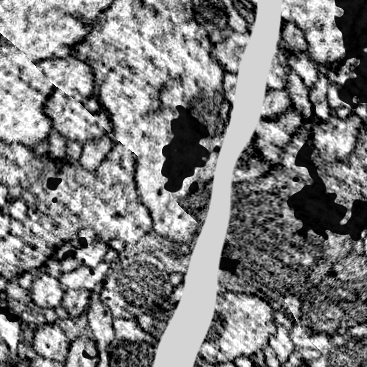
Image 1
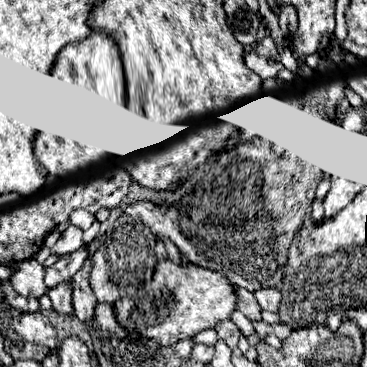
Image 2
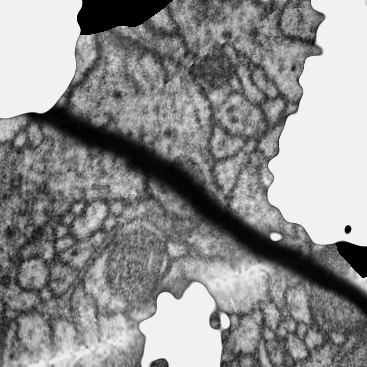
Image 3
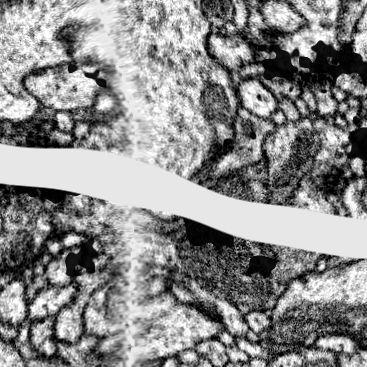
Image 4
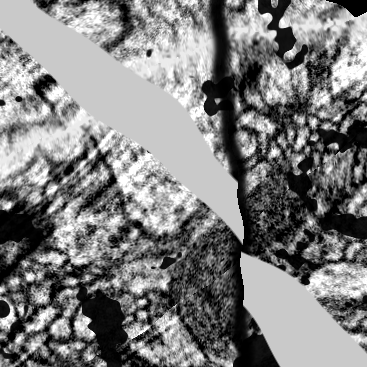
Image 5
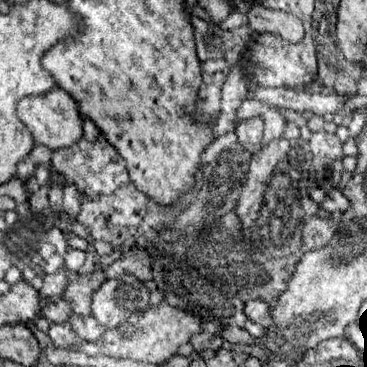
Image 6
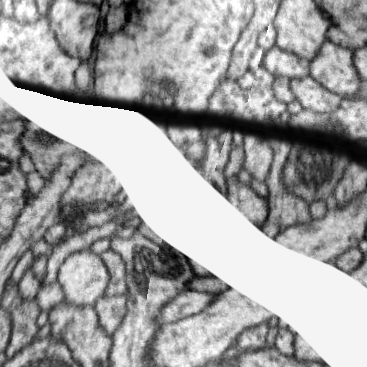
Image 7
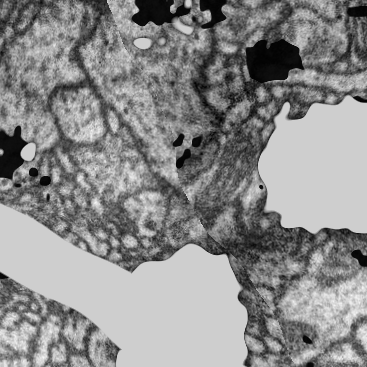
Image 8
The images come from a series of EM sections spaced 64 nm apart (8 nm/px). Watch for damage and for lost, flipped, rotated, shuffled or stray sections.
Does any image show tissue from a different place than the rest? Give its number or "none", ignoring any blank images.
7

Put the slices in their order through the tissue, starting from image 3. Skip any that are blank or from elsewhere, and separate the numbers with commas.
3, 1, 2, 4, 5, 6, 8

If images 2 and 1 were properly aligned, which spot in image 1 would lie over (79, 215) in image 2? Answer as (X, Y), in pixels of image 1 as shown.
(94, 238)

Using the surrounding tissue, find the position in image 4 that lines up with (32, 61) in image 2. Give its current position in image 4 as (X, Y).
(10, 73)

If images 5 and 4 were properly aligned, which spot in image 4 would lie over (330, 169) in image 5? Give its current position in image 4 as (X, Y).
(326, 153)

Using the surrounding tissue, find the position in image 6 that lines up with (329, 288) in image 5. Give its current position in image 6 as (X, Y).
(319, 284)

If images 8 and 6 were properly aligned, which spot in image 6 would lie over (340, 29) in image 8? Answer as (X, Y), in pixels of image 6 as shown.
(303, 47)

